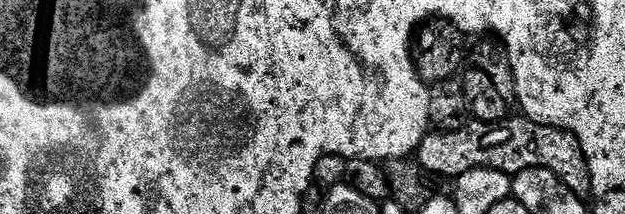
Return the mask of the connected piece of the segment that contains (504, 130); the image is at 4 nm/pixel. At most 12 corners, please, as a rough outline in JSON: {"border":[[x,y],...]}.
{"border":[[530,119],[471,121],[425,133],[432,176],[476,167],[550,171],[577,196],[588,182],[577,141]]}

